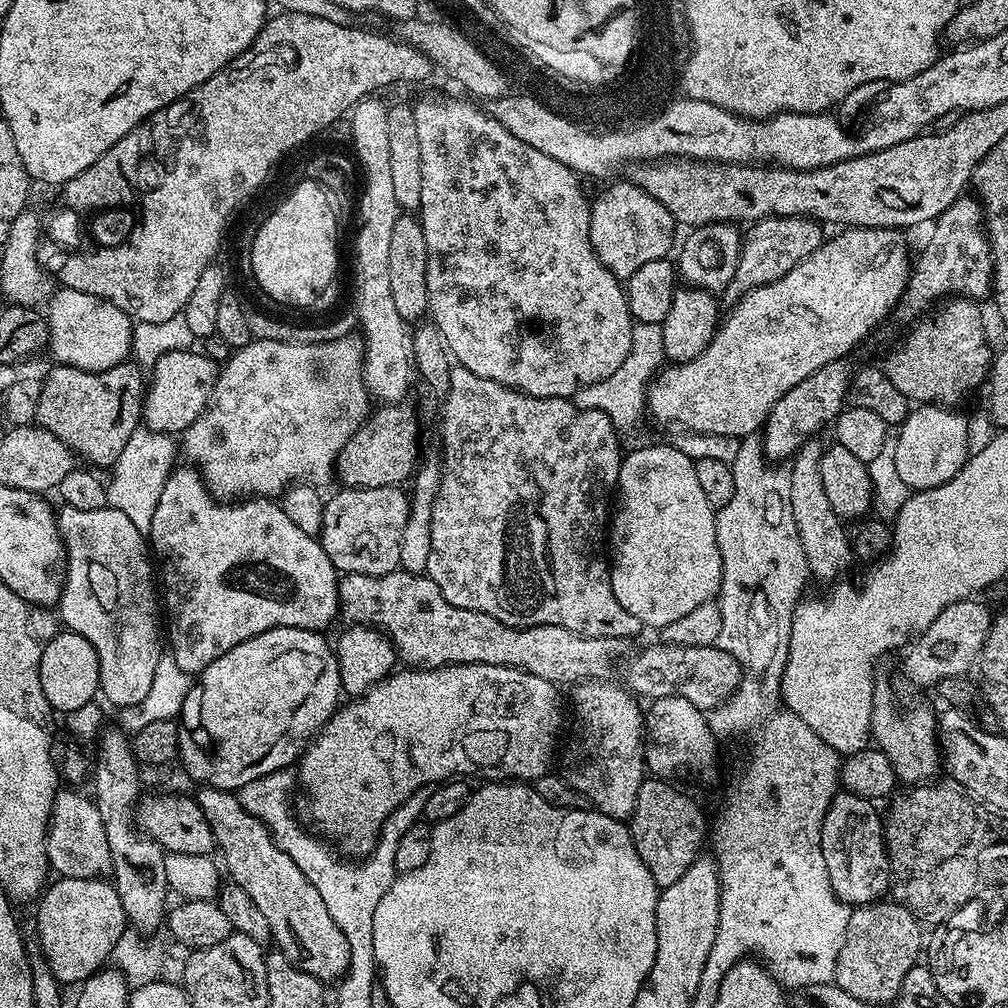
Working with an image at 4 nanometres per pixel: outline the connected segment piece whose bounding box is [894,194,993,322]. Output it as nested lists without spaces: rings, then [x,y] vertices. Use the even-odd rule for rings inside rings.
[[[972,194],[958,197],[931,228],[932,237],[921,250],[920,257],[917,260],[915,257],[908,285],[894,309],[895,315],[900,315],[907,322],[921,319],[933,305],[945,298],[967,298],[980,302],[992,290],[992,245],[988,242],[984,210],[979,199]]]

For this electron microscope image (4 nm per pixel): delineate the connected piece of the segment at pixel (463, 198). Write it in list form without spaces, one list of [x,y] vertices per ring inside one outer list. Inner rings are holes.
[[[428,96],[412,108],[422,157],[422,198],[418,219],[422,232],[426,234],[427,315],[444,339],[451,359],[459,367],[470,370],[470,374],[478,374],[478,378],[490,378],[538,398],[575,397],[578,390],[594,382],[602,382],[602,378],[610,378],[610,374],[614,374],[614,370],[626,362],[634,327],[632,312],[628,308],[628,293],[621,280],[606,270],[606,266],[602,266],[590,242],[592,206],[590,196],[584,193],[580,185],[581,177],[558,162],[558,158],[550,158],[550,154],[542,154],[542,150],[534,150],[534,146],[526,146],[526,142],[514,138],[514,134],[510,134],[502,122],[494,119],[479,103],[468,100],[455,100],[452,96]]]

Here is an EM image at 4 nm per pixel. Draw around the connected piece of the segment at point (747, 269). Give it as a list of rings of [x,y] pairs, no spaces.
[[[771,216],[755,221],[749,228],[752,229],[745,231],[742,236],[738,270],[734,270],[734,278],[722,293],[723,299],[728,299],[728,302],[741,300],[747,292],[758,286],[766,286],[782,278],[782,274],[794,270],[798,262],[818,250],[826,239],[825,229],[807,216]]]

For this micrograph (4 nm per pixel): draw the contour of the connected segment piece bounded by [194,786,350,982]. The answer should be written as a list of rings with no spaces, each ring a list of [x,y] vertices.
[[[207,786],[199,791],[195,793],[195,802],[202,814],[206,814],[206,822],[212,824],[216,848],[224,855],[224,864],[232,875],[229,876],[231,883],[246,890],[251,901],[262,910],[270,924],[275,947],[291,964],[298,966],[298,970],[306,970],[306,974],[314,974],[314,978],[325,982],[339,981],[348,973],[350,945],[342,930],[338,930],[334,918],[330,918],[322,894],[314,890],[310,878],[294,866],[294,861],[278,850],[270,830],[246,811],[235,791],[223,792],[220,788]]]

